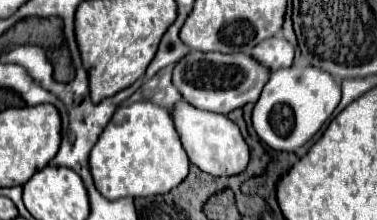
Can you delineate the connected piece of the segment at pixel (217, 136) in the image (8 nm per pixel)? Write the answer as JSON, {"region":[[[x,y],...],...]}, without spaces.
{"region":[[[180,101],[178,105],[172,107],[172,121],[180,135],[182,147],[188,153],[190,163],[194,163],[204,173],[222,177],[222,175],[238,175],[246,169],[246,165],[250,161],[250,149],[248,149],[244,137],[240,135],[238,125],[234,121],[230,121],[226,115],[202,111],[202,109],[188,105],[186,101]]]}

